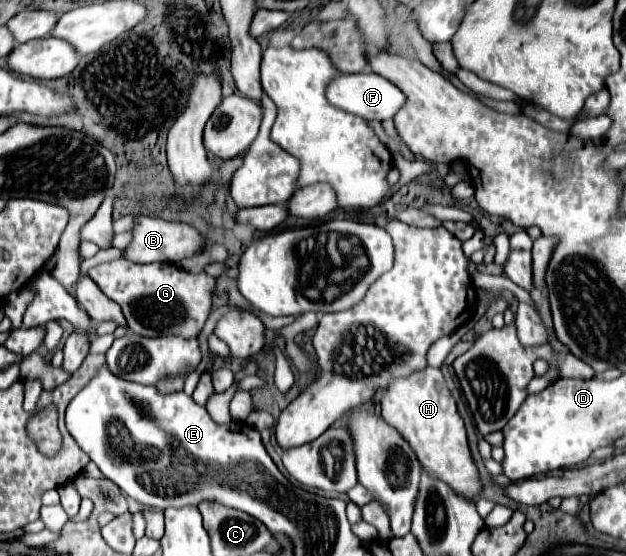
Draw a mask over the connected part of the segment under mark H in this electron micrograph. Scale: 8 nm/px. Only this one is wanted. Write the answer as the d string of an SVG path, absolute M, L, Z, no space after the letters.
M427 366L405 378L393 378L381 396L381 414L411 444L421 466L429 474L441 478L465 498L473 500L481 492L477 468L467 446L463 418L457 412L457 404L439 368Z

